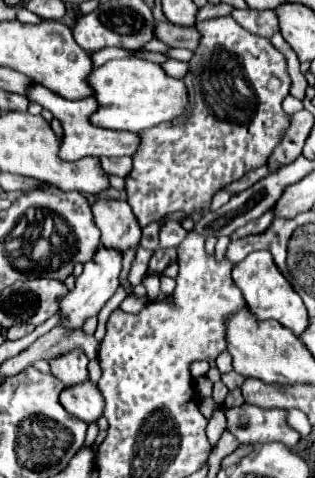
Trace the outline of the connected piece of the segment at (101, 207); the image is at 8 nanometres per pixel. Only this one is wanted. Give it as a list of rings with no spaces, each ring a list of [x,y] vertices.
[[[97,200],[93,204],[93,216],[95,216],[95,224],[101,230],[101,242],[107,248],[125,252],[129,248],[139,246],[141,226],[127,202]]]

